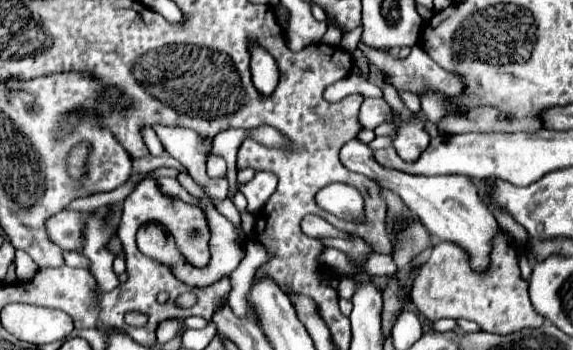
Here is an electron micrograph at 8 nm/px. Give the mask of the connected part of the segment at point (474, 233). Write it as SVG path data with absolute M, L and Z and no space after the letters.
M356 138L346 142L340 150L340 162L352 170L360 172L372 180L378 180L380 186L396 192L406 206L420 218L420 222L428 228L432 236L438 240L456 242L470 254L470 262L474 268L484 270L488 266L488 252L492 236L498 232L498 224L488 206L484 206L478 198L476 184L468 176L417 176L405 172L384 168L374 160L374 152L358 142Z

